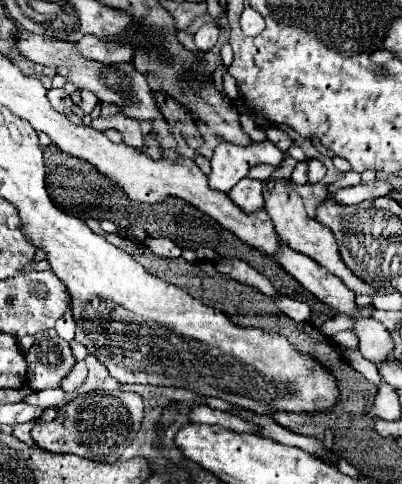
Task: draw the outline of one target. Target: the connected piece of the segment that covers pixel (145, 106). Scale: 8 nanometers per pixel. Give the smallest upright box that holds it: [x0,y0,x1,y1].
[16,32,176,158]

